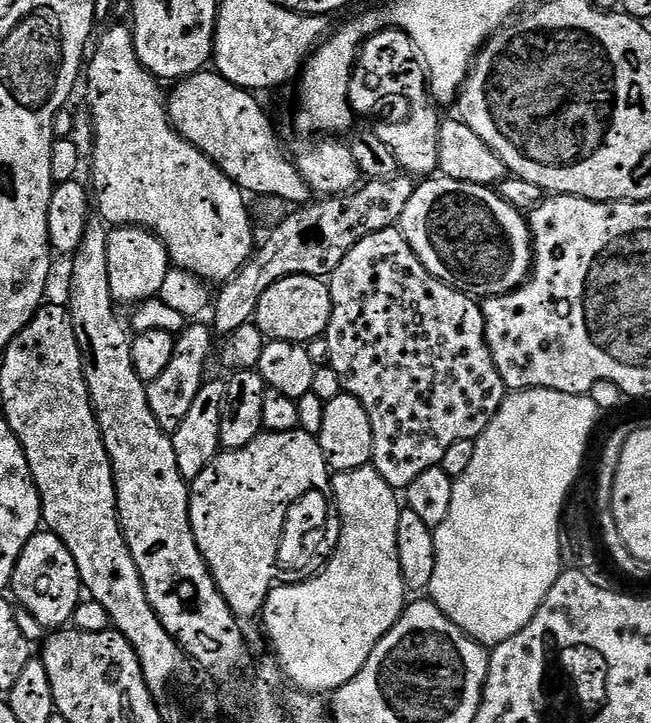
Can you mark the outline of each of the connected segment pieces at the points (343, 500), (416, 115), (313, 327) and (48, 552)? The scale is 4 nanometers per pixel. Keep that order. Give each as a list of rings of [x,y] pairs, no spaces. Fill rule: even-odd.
[[[369,466],[335,473],[330,480],[331,492],[340,511],[340,541],[328,565],[313,580],[288,584],[285,588],[273,587],[262,613],[264,628],[272,639],[271,651],[288,683],[303,692],[317,694],[332,694],[344,684],[349,684],[362,666],[366,666],[374,646],[396,625],[406,607],[406,589],[398,558],[398,518],[402,504],[396,501],[397,489],[391,488],[386,478]]]
[[[384,29],[365,40],[357,56],[356,67],[352,70],[348,104],[357,115],[380,112],[384,106],[400,105],[392,112],[396,120],[375,125],[378,138],[394,150],[394,156],[405,173],[426,178],[439,169],[437,138],[440,136],[442,116],[439,116],[439,109],[431,97],[427,68],[421,52],[404,31]],[[402,102],[408,104],[408,108],[404,104],[400,105]]]
[[[314,276],[284,277],[274,282],[258,302],[254,324],[265,332],[268,340],[285,340],[295,344],[307,345],[310,340],[321,339],[327,333],[332,317],[332,290],[323,279]]]
[[[47,530],[32,535],[14,566],[10,592],[15,603],[30,610],[30,614],[34,614],[38,622],[42,622],[45,630],[60,630],[71,625],[68,623],[80,604],[82,585],[78,566],[74,566],[74,554],[66,550],[62,538]]]

